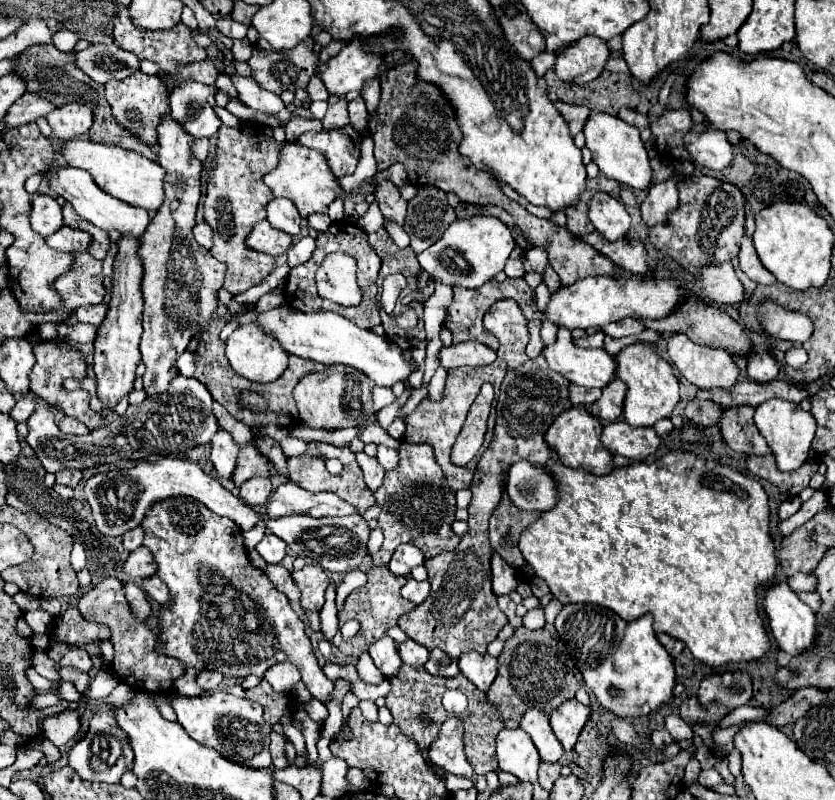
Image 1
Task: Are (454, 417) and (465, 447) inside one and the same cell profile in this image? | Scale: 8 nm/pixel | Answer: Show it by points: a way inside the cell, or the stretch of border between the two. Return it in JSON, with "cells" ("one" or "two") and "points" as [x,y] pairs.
{"cells":"two","points":[[474,462],[469,463],[467,466],[456,466],[451,461],[451,451],[483,383],[489,382],[492,384]]}

